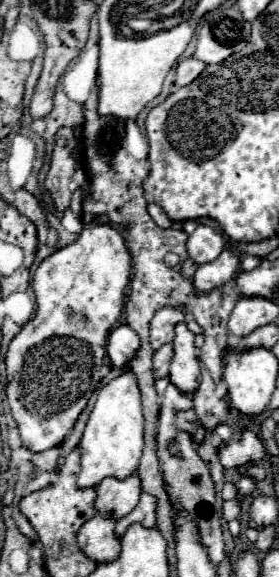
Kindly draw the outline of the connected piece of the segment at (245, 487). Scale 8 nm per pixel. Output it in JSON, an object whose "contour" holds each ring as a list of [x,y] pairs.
{"contour":[[[241,477],[241,481],[237,483],[237,495],[241,499],[247,499],[255,489],[255,481],[251,477]]]}

